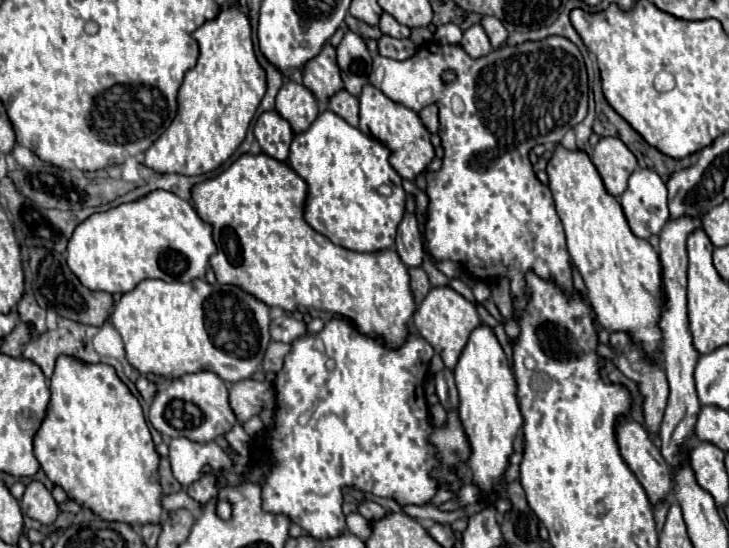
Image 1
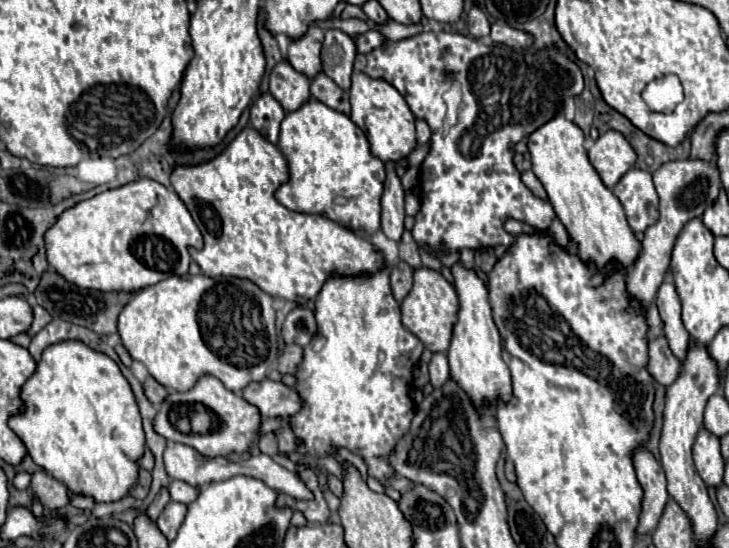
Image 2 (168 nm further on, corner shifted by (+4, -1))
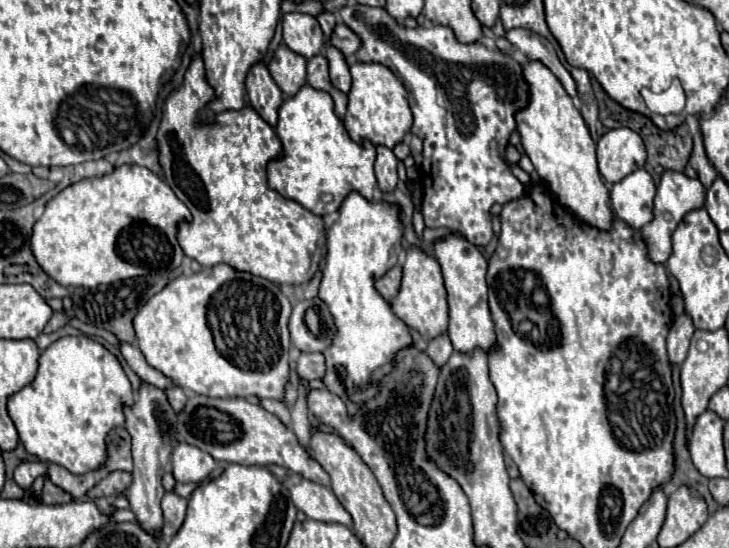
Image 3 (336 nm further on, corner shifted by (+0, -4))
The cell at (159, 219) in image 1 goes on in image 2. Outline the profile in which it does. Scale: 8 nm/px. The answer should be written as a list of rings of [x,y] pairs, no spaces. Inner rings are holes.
[[[145,177],[65,209],[43,237],[47,261],[65,281],[101,291],[139,291],[173,273],[185,275],[191,261],[187,247],[203,245],[201,231],[177,193]]]

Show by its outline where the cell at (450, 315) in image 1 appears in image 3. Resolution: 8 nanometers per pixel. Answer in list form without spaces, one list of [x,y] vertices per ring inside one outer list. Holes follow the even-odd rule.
[[[409,248],[407,258],[403,264],[403,280],[399,294],[391,300],[393,312],[413,330],[417,330],[425,340],[433,340],[447,332],[449,326],[449,306],[447,306],[447,292],[441,274],[441,266],[421,248]]]

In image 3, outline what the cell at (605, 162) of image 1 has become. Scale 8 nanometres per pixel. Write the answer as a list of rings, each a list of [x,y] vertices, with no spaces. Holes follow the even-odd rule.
[[[629,128],[609,130],[597,142],[597,164],[605,182],[615,184],[629,172],[643,168],[645,146],[637,132]]]

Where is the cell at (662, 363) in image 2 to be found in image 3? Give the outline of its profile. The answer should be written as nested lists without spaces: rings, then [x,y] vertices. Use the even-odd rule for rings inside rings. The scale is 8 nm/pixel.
[[[681,314],[667,336],[667,354],[669,354],[671,364],[681,364],[685,360],[693,332],[695,328],[693,328],[691,318],[687,314]]]

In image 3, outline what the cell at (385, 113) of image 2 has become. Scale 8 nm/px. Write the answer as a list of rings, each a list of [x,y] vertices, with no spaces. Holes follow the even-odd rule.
[[[351,64],[353,86],[349,90],[349,106],[345,116],[345,126],[353,140],[363,144],[369,140],[373,146],[395,148],[411,132],[413,116],[407,102],[407,92],[395,74],[381,64]]]

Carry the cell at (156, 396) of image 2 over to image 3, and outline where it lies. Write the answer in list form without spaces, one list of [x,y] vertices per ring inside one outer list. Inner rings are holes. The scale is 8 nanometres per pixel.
[[[171,386],[171,388],[167,388],[165,394],[169,396],[169,404],[171,404],[171,408],[173,408],[175,412],[179,412],[179,410],[185,406],[187,396],[183,394],[183,390],[181,390],[179,386]]]

